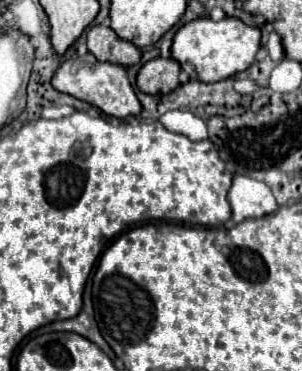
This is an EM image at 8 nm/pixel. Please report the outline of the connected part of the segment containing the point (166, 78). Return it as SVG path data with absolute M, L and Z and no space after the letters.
M156 57L142 65L136 77L136 87L148 95L170 93L180 85L178 77L180 77L180 65L174 59Z

